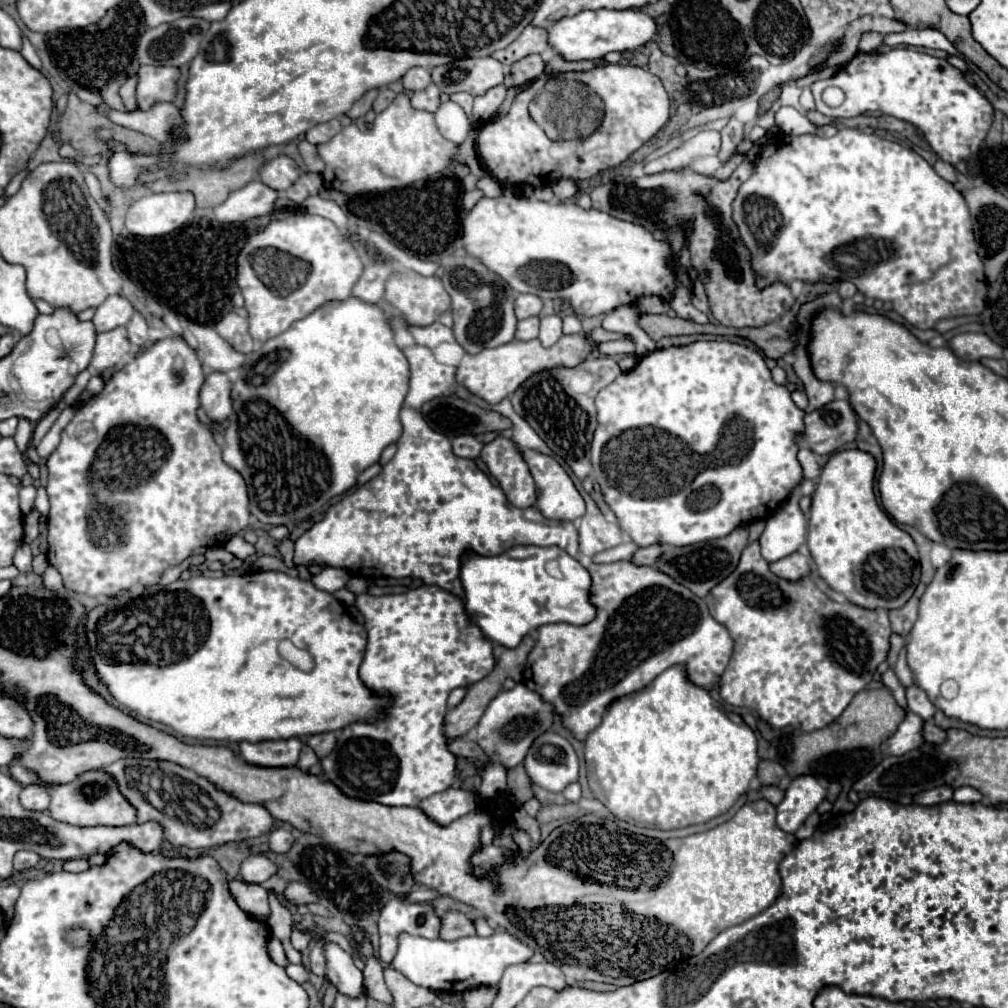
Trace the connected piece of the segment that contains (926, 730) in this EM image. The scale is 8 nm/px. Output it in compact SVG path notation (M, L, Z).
M931 719L925 723L925 727L923 727L923 739L925 739L927 743L931 743L931 745L941 745L941 743L945 741L945 737L947 737L947 731L941 729L941 727L937 727Z

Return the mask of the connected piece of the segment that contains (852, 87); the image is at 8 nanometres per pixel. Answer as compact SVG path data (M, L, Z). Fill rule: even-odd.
M897 47L887 53L857 53L833 77L815 81L811 91L817 111L829 117L857 117L865 111L881 111L883 115L903 117L903 121L909 121L923 133L931 151L951 165L957 165L979 151L993 121L993 105L967 83L957 67L945 59L907 47ZM829 85L845 91L845 101L839 109L831 109L821 101L821 91Z

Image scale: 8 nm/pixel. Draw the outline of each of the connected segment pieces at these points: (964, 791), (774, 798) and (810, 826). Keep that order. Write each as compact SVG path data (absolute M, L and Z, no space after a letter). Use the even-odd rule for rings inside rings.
M959 787L953 795L953 801L957 801L957 803L977 803L981 799L983 799L983 795L973 787Z
M769 785L769 787L761 787L757 793L759 793L759 797L761 797L761 799L771 801L773 805L779 805L779 803L781 803L781 797L785 795L785 793L783 793L783 789L773 787L773 785Z
M811 814L809 819L798 829L795 837L798 841L808 839L813 835L820 822L820 814Z

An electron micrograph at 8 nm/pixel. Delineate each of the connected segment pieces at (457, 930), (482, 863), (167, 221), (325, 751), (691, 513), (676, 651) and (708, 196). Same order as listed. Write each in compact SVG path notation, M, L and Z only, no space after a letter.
M447 911L441 919L443 919L443 927L441 927L441 939L443 941L455 941L455 939L461 939L461 937L475 935L473 921L463 913Z
M485 827L481 831L481 849L471 857L473 863L473 871L477 877L485 877L491 873L491 869L495 865L501 865L501 861L505 859L505 849L491 845L493 839L493 829Z
M149 193L129 207L125 225L133 235L159 237L179 229L193 209L191 193Z
M319 733L319 735L309 737L305 743L315 749L315 753L317 753L319 759L323 759L323 757L327 757L327 755L333 751L333 747L337 745L337 737L335 737L335 733Z
M695 341L687 347L669 347L669 349L657 349L651 355L645 355L635 369L621 373L611 385L599 391L595 397L597 405L597 429L591 443L591 463L593 463L593 477L601 485L603 497L611 511L615 513L621 529L639 545L649 547L653 543L661 545L695 545L701 541L717 539L729 535L737 525L745 525L751 519L767 519L775 513L779 503L783 503L791 491L803 481L801 465L797 461L797 445L793 441L793 435L803 431L803 415L793 401L785 387L777 385L771 379L771 373L765 365L765 359L761 353L751 351L743 345L729 343L729 341Z
M631 541L593 557L597 563L591 561L587 571L593 577L591 603L597 607L597 617L583 627L569 623L539 627L537 645L523 671L521 683L553 705L577 741L585 741L601 723L611 701L643 689L673 665L685 665L693 685L705 691L717 689L733 655L731 635L709 615L703 599L655 567L623 561L637 549Z
M743 161L733 175L727 181L719 181L711 175L701 175L693 169L681 169L681 171L663 171L657 175L645 175L639 179L631 179L631 177L621 177L621 179L613 179L607 185L599 185L591 191L591 201L593 201L593 209L599 209L603 213L609 213L611 217L617 217L621 221L631 221L635 225L645 227L647 231L671 231L671 229L683 229L687 231L687 247L691 253L691 267L695 271L695 279L703 283L705 293L709 297L709 305L711 305L711 313L713 317L727 327L759 327L765 325L767 321L777 319L785 309L789 309L793 305L793 295L791 291L775 281L771 285L765 285L763 289L757 287L757 277L753 271L753 263L751 263L751 253L745 247L741 235L739 235L739 227L733 221L733 209L731 203L737 197L737 191L741 187L741 183L745 183L749 177L753 175L753 161Z

